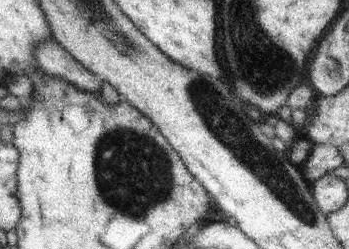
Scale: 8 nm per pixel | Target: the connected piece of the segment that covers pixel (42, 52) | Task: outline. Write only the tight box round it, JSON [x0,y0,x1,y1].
[35,37,103,97]

